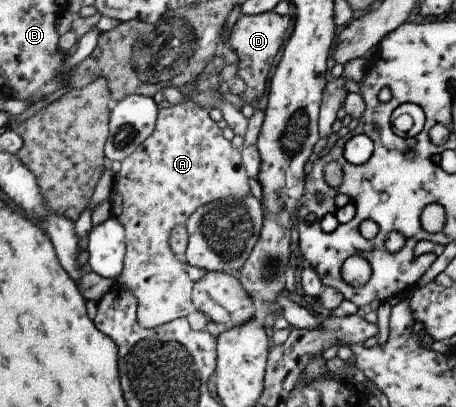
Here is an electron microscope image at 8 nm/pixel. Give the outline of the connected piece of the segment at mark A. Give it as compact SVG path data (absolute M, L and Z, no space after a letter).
M184 100L182 103L174 105L162 104L159 105L157 113L157 120L155 123L154 131L147 137L134 153L131 153L126 159L121 161L121 169L119 173L114 174L114 183L112 191L109 196L111 201L111 217L115 217L124 226L125 229L125 242L126 251L123 261L123 270L118 277L119 284L125 288L128 288L132 294L136 296L137 304L137 320L143 328L153 328L176 318L186 318L187 315L195 309L191 300L191 293L193 290L194 282L190 279L187 272L187 263L183 258L177 257L177 255L171 250L170 247L170 234L176 226L184 225L188 221L190 214L199 207L206 205L210 202L215 202L219 199L228 197L244 197L246 194L250 194L250 185L248 184L248 176L246 169L241 160L241 150L235 148L230 140L226 139L222 134L222 130L218 126L218 122L215 122L210 118L209 109L201 108L197 103L192 100Z

